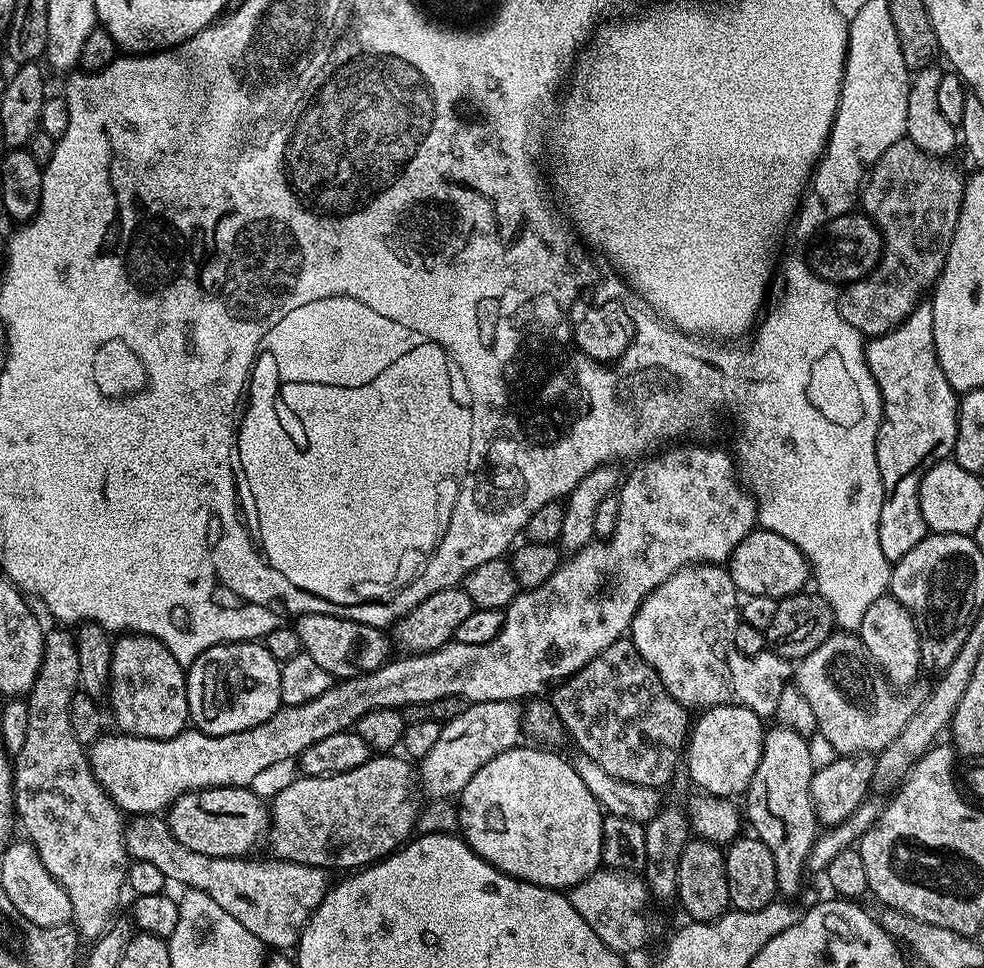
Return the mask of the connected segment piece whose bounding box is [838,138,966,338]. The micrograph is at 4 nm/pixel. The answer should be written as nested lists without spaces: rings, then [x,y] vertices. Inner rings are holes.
[[[905,138],[894,142],[894,146],[890,146],[890,150],[886,150],[886,154],[882,154],[867,173],[858,200],[864,215],[870,217],[884,233],[884,253],[875,270],[861,280],[853,280],[838,296],[838,310],[842,318],[846,318],[846,322],[850,322],[850,326],[854,326],[861,336],[871,338],[894,330],[935,289],[954,238],[954,226],[962,210],[966,183],[965,173],[960,173],[952,162],[951,159],[923,152],[918,145]]]

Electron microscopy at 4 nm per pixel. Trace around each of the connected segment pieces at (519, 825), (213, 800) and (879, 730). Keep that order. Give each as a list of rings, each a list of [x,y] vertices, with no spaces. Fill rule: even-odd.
[[[517,746],[490,758],[490,762],[486,762],[486,766],[482,766],[482,770],[478,770],[478,774],[474,774],[474,778],[470,778],[470,782],[466,782],[466,786],[460,791],[458,797],[460,809],[459,835],[463,836],[464,841],[490,866],[494,866],[499,872],[504,872],[508,876],[515,876],[517,880],[525,880],[528,876],[528,832],[548,832],[548,804],[593,804],[596,800],[594,794],[590,794],[590,790],[586,790],[586,782],[582,782],[582,778],[578,778],[578,774],[572,769],[571,763],[567,759],[563,760],[556,753],[556,750],[545,750],[540,746],[532,746],[536,748],[524,747]]]
[[[251,787],[247,788],[203,788],[200,792],[182,794],[167,809],[166,819],[174,838],[182,842],[182,846],[190,846],[190,850],[198,850],[198,854],[207,856],[235,856],[244,858],[256,843],[263,841],[270,826],[270,808],[260,801],[260,796]]]
[[[839,630],[833,631],[832,636],[826,638],[822,646],[818,646],[818,650],[806,654],[804,659],[795,665],[796,689],[814,709],[819,735],[825,736],[830,746],[834,746],[836,753],[841,756],[878,754],[886,746],[890,746],[890,742],[894,742],[898,734],[902,734],[902,726],[906,726],[906,722],[910,722],[910,718],[916,713],[917,697],[908,696],[912,694],[897,695],[887,683],[879,679],[876,681],[871,671],[873,672],[873,669],[870,667],[869,657],[864,651],[859,635]]]

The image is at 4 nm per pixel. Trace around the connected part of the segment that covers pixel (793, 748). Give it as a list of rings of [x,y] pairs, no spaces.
[[[779,726],[769,727],[765,731],[762,758],[758,762],[758,770],[754,770],[754,778],[746,793],[746,799],[748,799],[746,820],[747,823],[748,820],[752,823],[751,831],[756,839],[764,843],[766,850],[770,850],[770,854],[774,854],[776,890],[784,898],[796,898],[796,895],[799,894],[800,887],[804,884],[804,876],[806,877],[808,855],[818,835],[816,811],[812,805],[813,771],[808,740],[805,737],[799,736],[794,730]]]

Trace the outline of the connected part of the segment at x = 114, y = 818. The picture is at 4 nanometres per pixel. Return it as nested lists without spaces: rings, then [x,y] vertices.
[[[64,626],[49,627],[44,634],[44,653],[38,678],[26,697],[30,718],[26,725],[26,742],[14,758],[14,812],[18,824],[25,828],[27,839],[36,847],[42,858],[42,866],[50,870],[52,877],[66,890],[72,907],[71,923],[81,941],[91,942],[99,938],[113,919],[112,911],[120,900],[120,891],[126,888],[126,873],[130,863],[128,849],[124,847],[125,825],[120,825],[122,813],[102,790],[88,764],[85,745],[74,738],[70,730],[70,698],[80,688],[78,650],[73,633]]]

